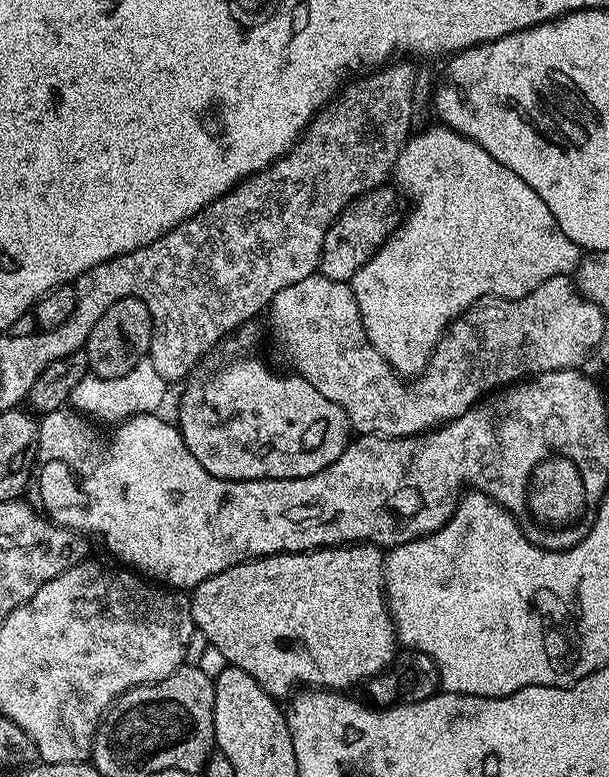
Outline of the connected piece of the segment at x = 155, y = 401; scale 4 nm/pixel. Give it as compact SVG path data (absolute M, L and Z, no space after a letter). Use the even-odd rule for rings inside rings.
M145 358L140 360L128 374L123 374L120 378L80 380L78 386L74 386L68 404L75 411L81 414L87 413L89 417L95 418L97 421L119 422L128 419L129 416L147 416L159 413L164 399L168 396L168 388L170 388L169 381L164 380L162 374L158 374L158 370L154 370L152 359Z

